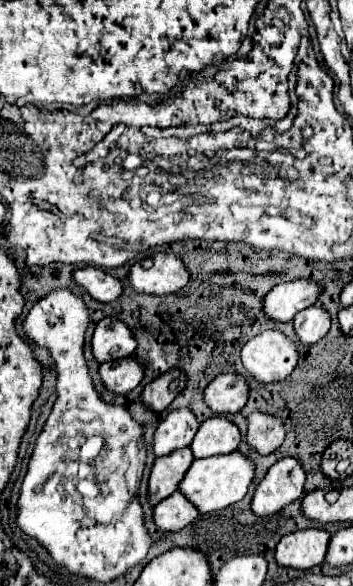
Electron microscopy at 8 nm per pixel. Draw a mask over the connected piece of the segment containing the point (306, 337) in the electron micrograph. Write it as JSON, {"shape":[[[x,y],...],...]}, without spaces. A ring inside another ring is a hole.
{"shape":[[[318,306],[304,308],[294,316],[294,330],[304,344],[312,346],[330,330],[330,314]]]}

